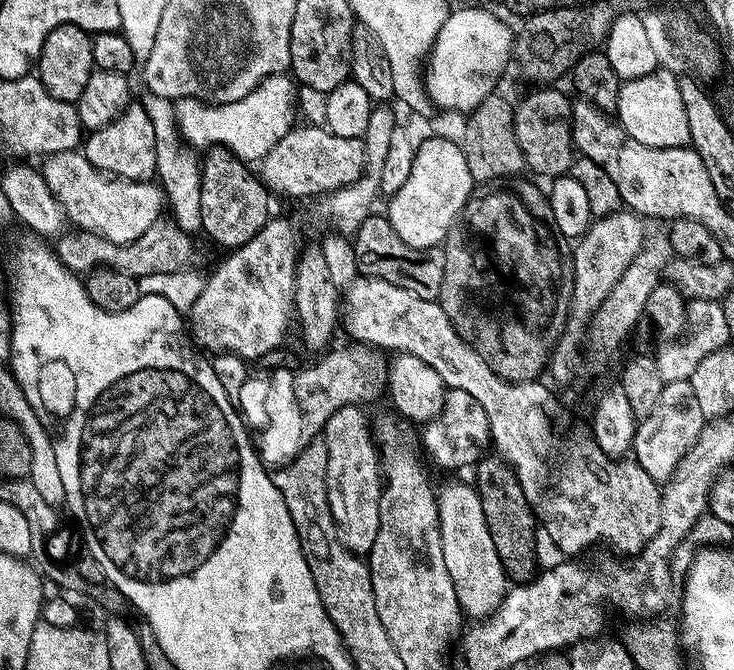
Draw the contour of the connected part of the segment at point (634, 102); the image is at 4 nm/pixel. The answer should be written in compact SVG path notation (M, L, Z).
M664 66L642 78L623 81L617 111L618 123L624 127L626 134L630 134L630 138L642 142L642 146L683 148L691 141L690 122L677 73L667 72Z

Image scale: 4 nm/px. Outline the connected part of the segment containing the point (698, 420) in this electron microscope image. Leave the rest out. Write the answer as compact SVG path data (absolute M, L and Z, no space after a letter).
M676 378L665 383L656 416L637 425L632 447L636 461L657 483L672 477L687 453L696 444L705 418L696 398L691 381Z

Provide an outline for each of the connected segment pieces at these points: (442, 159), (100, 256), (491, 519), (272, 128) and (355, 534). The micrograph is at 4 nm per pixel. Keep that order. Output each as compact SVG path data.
M444 136L421 139L406 186L402 186L402 190L398 190L387 201L388 221L394 226L398 238L406 242L406 246L434 248L443 245L448 239L448 233L453 231L455 224L452 223L461 219L468 201L473 199L472 188L474 181L470 166L466 166L466 154L457 141L455 144Z
M170 220L156 221L138 240L125 247L103 246L104 248L100 248L102 240L97 234L86 232L80 236L82 237L70 234L64 240L57 239L55 241L57 244L54 244L54 251L61 264L70 270L76 266L77 274L86 274L94 268L103 267L106 263L111 268L129 273L139 279L150 274L170 273L183 269L192 256L191 237Z
M485 455L475 465L476 480L474 487L480 495L482 514L486 514L488 529L492 532L494 546L505 572L516 582L528 582L537 575L536 569L536 516L533 505L528 502L526 494L512 469L512 465L499 455Z
M281 74L266 78L250 94L229 104L210 104L188 98L188 108L175 108L180 135L193 149L208 150L219 146L233 152L239 160L259 162L294 127L292 119L296 116L295 87L297 85L291 75Z
M352 404L335 410L322 433L326 448L332 448L332 468L326 472L326 484L332 484L330 508L336 508L334 518L340 539L356 554L367 554L378 538L382 487L382 456L374 439L374 428L368 425L368 416L362 409Z

